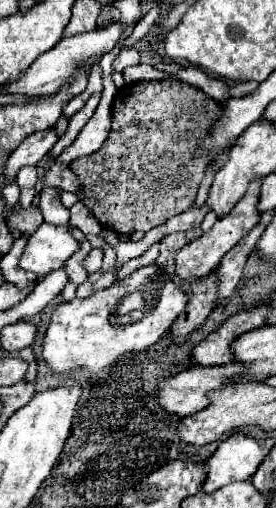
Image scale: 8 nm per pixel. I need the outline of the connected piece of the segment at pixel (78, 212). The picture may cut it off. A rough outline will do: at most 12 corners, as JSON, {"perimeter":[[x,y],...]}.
{"perimeter":[[81,186],[77,204],[71,208],[71,226],[83,234],[99,234],[101,224],[81,204]]}

